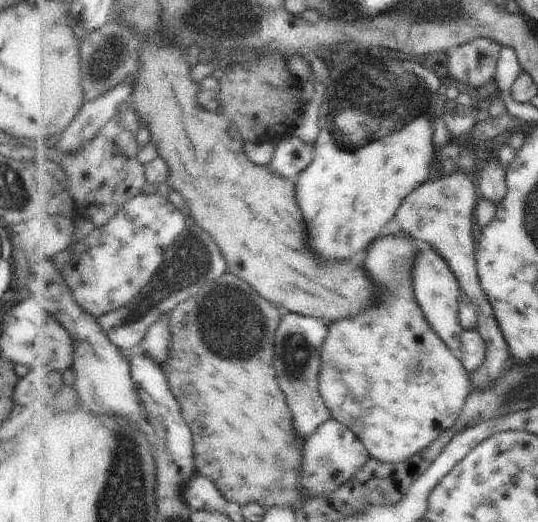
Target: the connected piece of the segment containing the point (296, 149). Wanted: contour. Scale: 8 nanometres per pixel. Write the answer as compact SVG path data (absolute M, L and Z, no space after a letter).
M293 136L279 143L269 165L273 170L277 170L277 174L298 180L311 163L315 162L315 158L317 158L317 141L305 142L301 137Z

